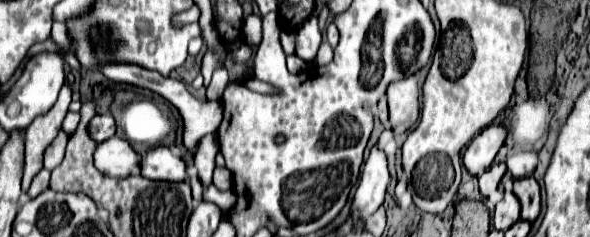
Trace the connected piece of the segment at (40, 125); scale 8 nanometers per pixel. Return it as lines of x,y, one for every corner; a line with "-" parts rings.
65,83
61,93
59,93
57,103
47,113
43,113
41,117
35,117
33,123
27,127
27,131
25,131
23,193
29,191
31,179
43,167
43,151
61,131
61,123
69,111
69,103
71,103
71,87

